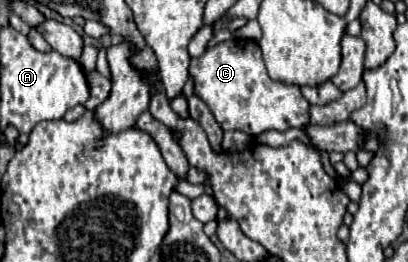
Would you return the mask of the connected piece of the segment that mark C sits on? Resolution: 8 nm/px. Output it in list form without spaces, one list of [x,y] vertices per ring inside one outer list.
[[[238,38],[238,40],[228,40],[228,42],[216,44],[214,48],[206,50],[204,56],[192,58],[190,76],[194,78],[194,94],[208,104],[210,112],[214,114],[214,118],[222,130],[240,130],[250,136],[258,136],[266,130],[284,132],[288,128],[302,128],[308,124],[308,108],[310,108],[308,100],[302,96],[302,92],[296,84],[278,82],[268,76],[260,46],[254,40]]]

